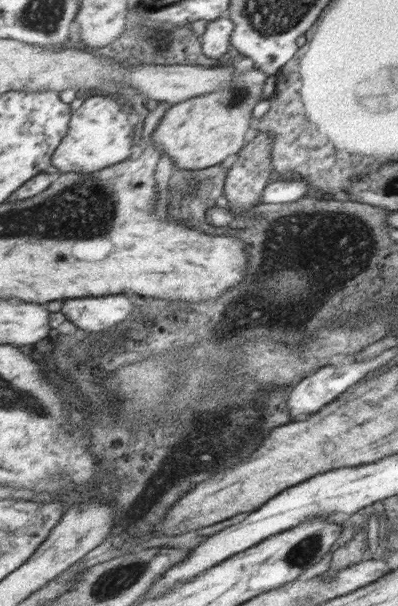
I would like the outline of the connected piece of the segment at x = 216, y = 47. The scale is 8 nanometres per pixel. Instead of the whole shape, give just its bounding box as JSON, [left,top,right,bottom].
[200,16,236,60]

